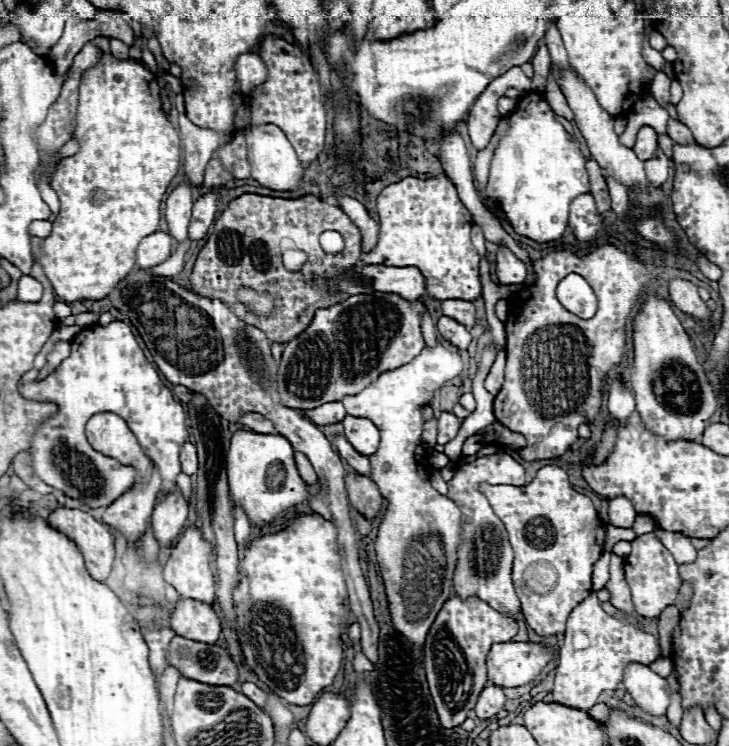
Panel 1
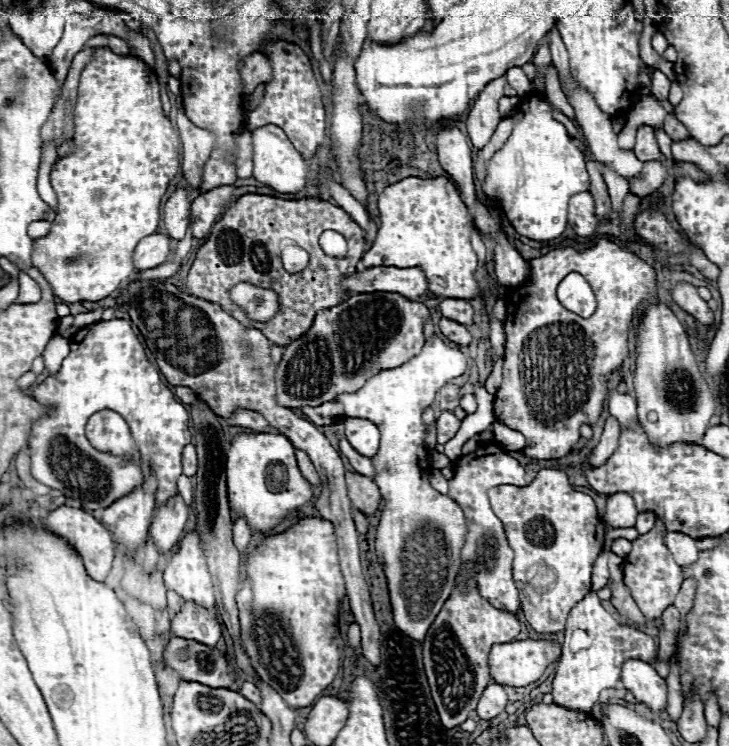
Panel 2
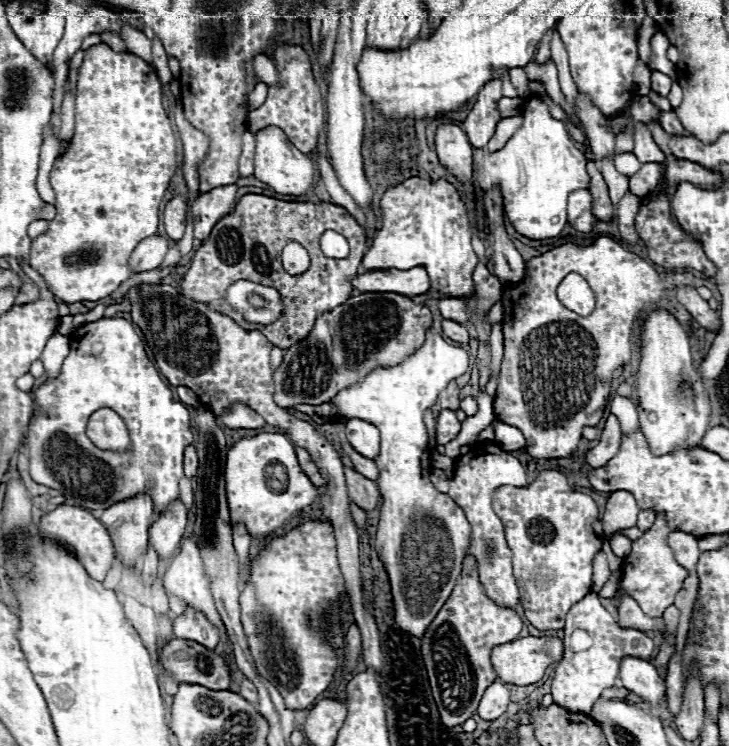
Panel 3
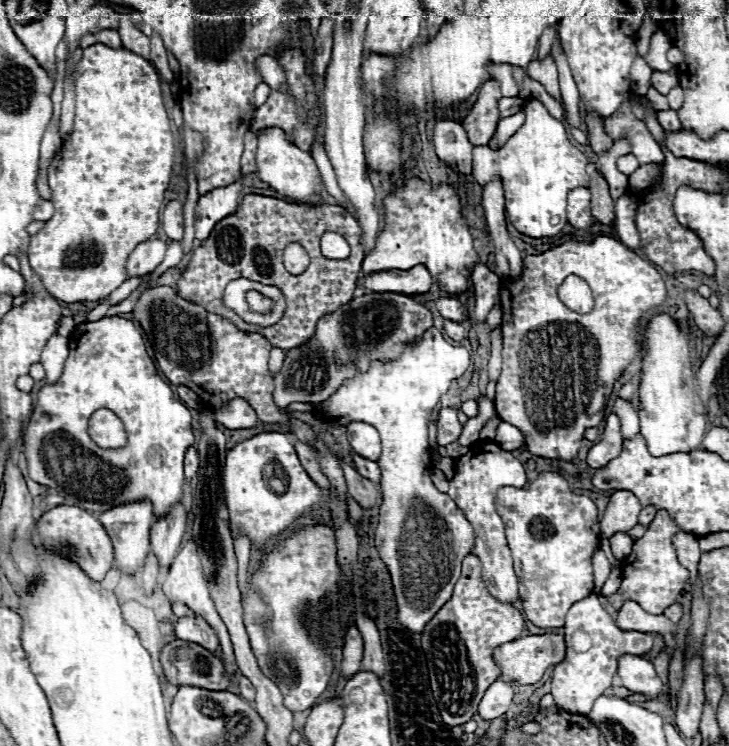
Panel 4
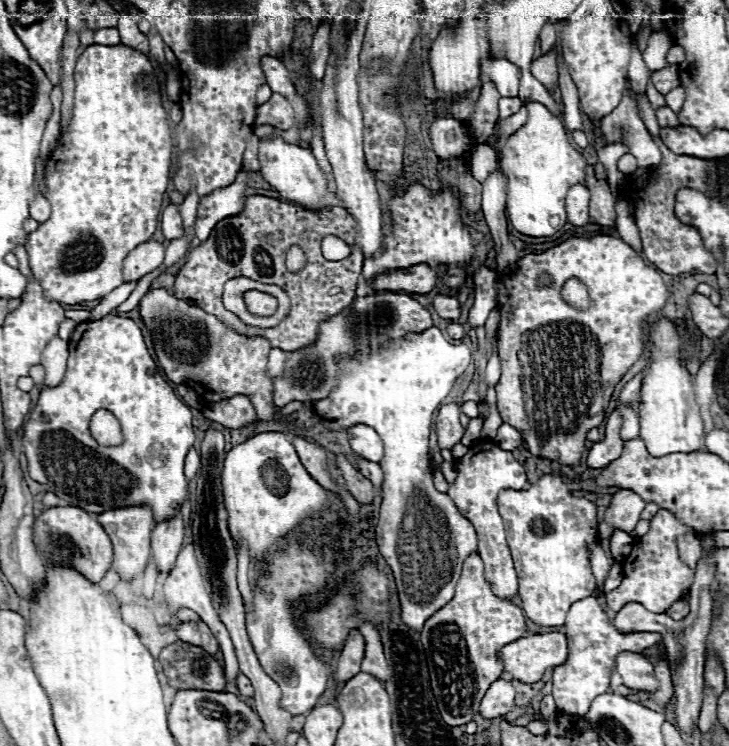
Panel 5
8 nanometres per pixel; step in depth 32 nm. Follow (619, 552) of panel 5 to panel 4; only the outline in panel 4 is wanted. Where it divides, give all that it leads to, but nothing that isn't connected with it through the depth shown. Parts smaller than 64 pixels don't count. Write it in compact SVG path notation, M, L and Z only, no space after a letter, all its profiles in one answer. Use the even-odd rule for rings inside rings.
M616 532L610 538L610 546L612 546L612 554L616 560L624 560L624 556L628 556L628 552L632 550L632 538L626 532Z

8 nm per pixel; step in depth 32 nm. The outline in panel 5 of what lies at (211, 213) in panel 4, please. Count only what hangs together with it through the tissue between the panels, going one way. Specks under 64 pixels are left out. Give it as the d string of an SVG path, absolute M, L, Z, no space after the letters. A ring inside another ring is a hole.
M242 170L236 178L234 184L230 184L228 188L220 188L212 194L208 194L206 198L200 200L198 206L198 218L196 218L196 238L200 238L202 242L208 238L210 230L224 218L236 216L244 210L246 204L246 190L250 188L250 174Z

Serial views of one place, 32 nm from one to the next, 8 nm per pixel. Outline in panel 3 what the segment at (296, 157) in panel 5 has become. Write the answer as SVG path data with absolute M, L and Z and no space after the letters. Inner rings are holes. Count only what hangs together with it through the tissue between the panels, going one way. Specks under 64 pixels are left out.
M268 126L256 132L256 160L254 160L254 176L272 186L278 194L292 194L302 201L312 202L330 202L334 203L326 188L321 183L321 178L317 170L315 170L314 162L310 156L306 156L304 152L300 152L288 138L286 134L276 128L276 126ZM316 186L315 195L308 197L311 190Z

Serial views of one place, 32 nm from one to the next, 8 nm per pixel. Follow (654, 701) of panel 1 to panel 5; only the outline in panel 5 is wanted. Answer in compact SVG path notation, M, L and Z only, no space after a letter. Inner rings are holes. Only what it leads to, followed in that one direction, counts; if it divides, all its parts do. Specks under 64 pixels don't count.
M620 652L616 656L616 670L624 678L624 686L644 692L654 692L658 688L658 680L654 678L654 666L642 654L636 652Z

